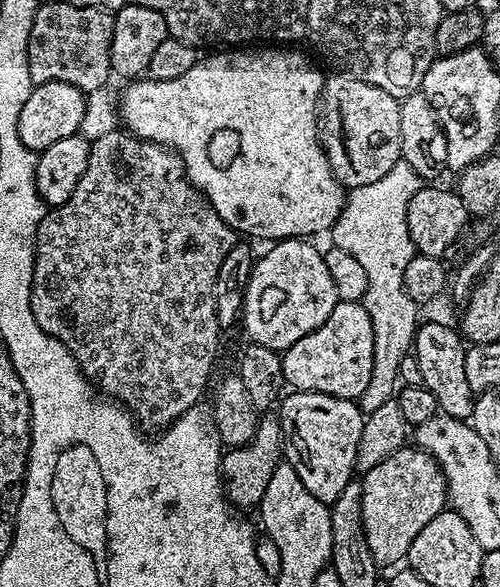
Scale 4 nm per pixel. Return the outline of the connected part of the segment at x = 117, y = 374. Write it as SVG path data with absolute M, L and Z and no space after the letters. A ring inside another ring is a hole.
M116 128L111 132L107 132L105 136L89 142L89 155L87 156L87 168L83 172L82 178L75 186L70 199L62 206L54 206L43 216L43 220L37 229L37 245L33 248L33 287L31 288L31 312L35 316L35 320L39 324L39 328L43 328L43 332L50 334L55 340L59 340L69 350L74 361L77 362L77 368L85 376L86 379L98 391L102 390L102 395L108 396L114 403L120 404L135 419L138 427L146 426L149 430L164 431L166 428L177 423L188 412L198 405L197 402L201 398L201 393L205 390L205 385L209 382L209 373L213 370L213 361L217 358L217 337L223 334L223 327L217 323L217 277L219 276L219 268L223 268L223 260L227 260L227 252L231 252L231 248L238 245L239 235L236 230L232 230L223 220L223 216L219 216L219 212L215 212L215 208L205 199L201 191L189 183L185 177L185 166L182 165L180 158L170 150L166 150L162 146L156 146L153 142L146 142L144 138L136 138L134 134L126 132L124 129Z

